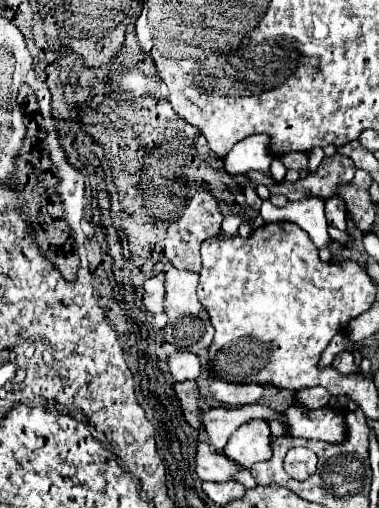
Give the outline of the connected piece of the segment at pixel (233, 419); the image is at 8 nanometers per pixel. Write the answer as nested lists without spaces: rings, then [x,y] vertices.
[[[262,404],[238,406],[238,408],[220,406],[220,408],[210,408],[210,410],[202,412],[202,424],[204,424],[206,432],[208,432],[210,442],[216,446],[218,452],[224,450],[226,440],[230,438],[230,434],[250,418],[267,420],[277,418],[282,424],[285,424],[285,417],[282,412],[278,413]]]

